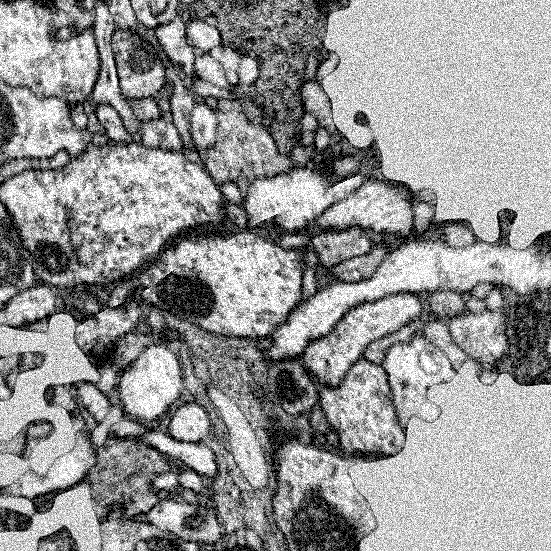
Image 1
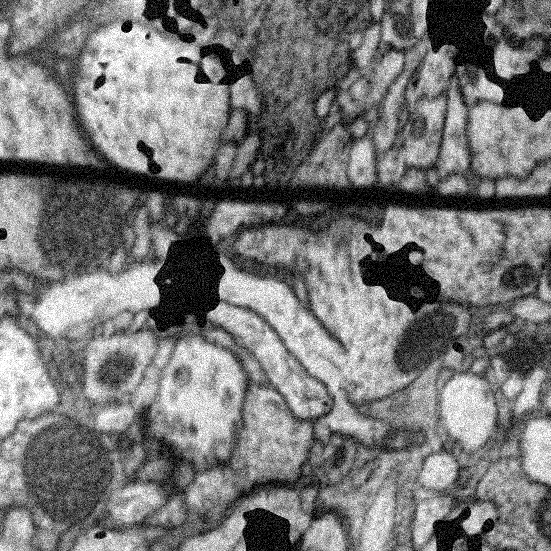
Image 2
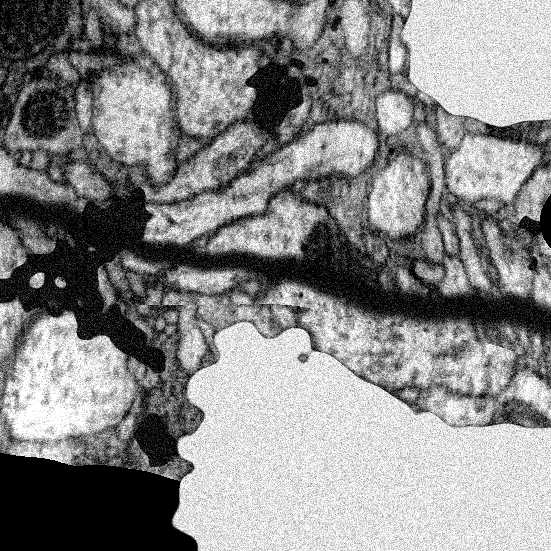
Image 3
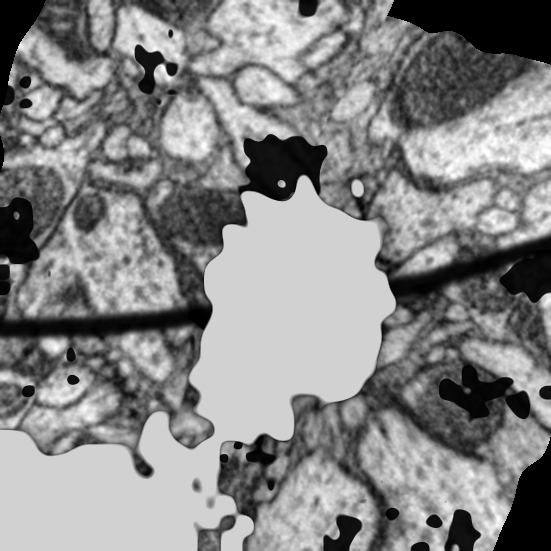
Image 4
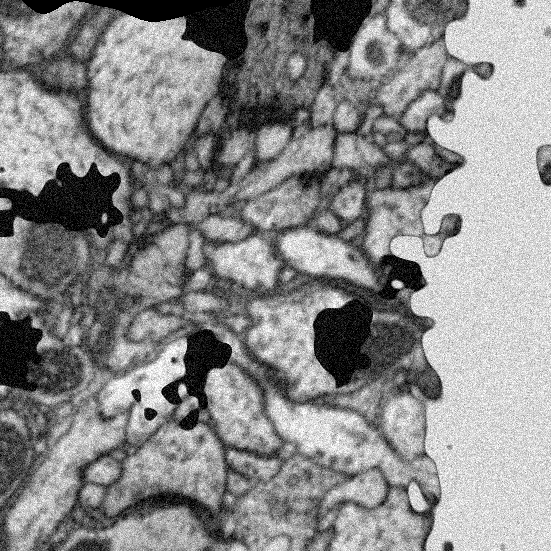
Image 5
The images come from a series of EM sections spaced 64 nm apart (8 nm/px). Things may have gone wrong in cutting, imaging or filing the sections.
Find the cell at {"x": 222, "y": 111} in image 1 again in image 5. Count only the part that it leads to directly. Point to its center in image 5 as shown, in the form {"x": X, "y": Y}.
{"x": 293, "y": 204}

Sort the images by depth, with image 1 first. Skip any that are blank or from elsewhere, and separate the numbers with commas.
1, 2, 3, 4, 5

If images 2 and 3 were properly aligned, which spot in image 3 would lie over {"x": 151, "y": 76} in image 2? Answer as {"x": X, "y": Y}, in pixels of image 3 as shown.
{"x": 64, "y": 399}

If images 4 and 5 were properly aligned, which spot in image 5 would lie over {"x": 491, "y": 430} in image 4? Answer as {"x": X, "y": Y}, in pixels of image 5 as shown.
{"x": 25, "y": 228}

